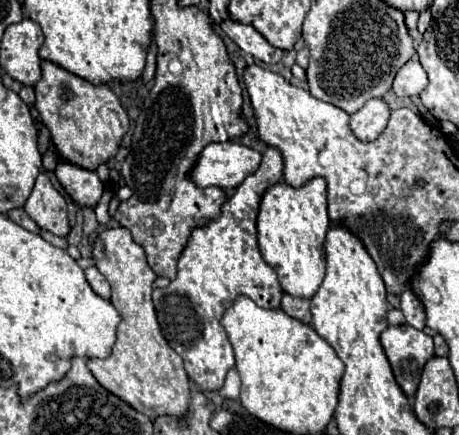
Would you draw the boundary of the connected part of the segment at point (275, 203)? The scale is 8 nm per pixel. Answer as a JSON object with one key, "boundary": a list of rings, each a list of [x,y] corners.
{"boundary":[[[314,177],[302,187],[276,183],[266,189],[258,209],[258,247],[264,261],[276,271],[282,291],[310,299],[324,279],[324,237],[328,231],[326,181]]]}

